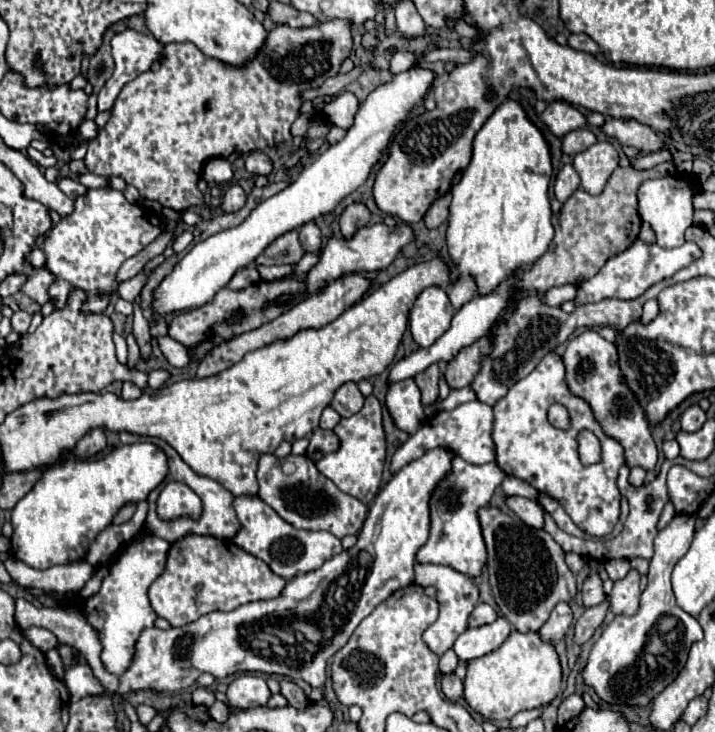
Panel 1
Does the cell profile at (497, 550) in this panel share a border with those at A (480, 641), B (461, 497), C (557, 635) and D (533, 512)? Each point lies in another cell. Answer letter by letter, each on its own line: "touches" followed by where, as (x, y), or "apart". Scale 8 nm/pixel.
A: touches (507, 620)
B: touches (481, 532)
C: touches (551, 611)
D: touches (526, 523)

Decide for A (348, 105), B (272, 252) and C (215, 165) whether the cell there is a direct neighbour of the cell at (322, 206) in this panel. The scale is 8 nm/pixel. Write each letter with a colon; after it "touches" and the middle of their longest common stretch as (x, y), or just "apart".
A: touches (354, 117)
B: touches (272, 241)
C: apart

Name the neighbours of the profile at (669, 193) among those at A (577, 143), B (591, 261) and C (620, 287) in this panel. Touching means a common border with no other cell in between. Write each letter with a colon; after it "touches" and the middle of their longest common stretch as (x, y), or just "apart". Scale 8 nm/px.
A: apart
B: touches (640, 186)
C: touches (669, 248)

